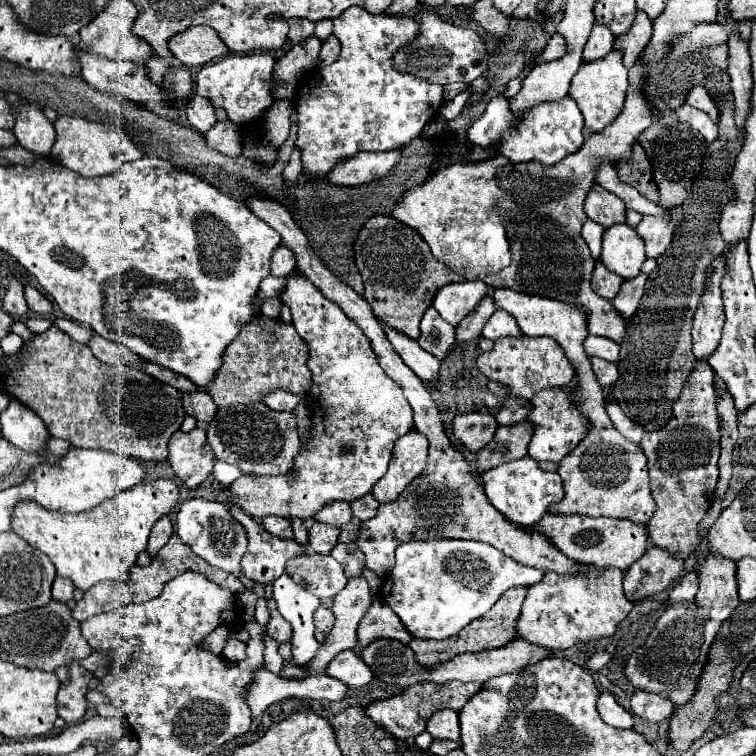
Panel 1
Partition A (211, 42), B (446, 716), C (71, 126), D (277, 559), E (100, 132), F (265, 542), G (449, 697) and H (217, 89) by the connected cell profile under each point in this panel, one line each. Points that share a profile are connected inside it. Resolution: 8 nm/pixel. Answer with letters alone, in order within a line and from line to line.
A
B
C E
D F
G
H

